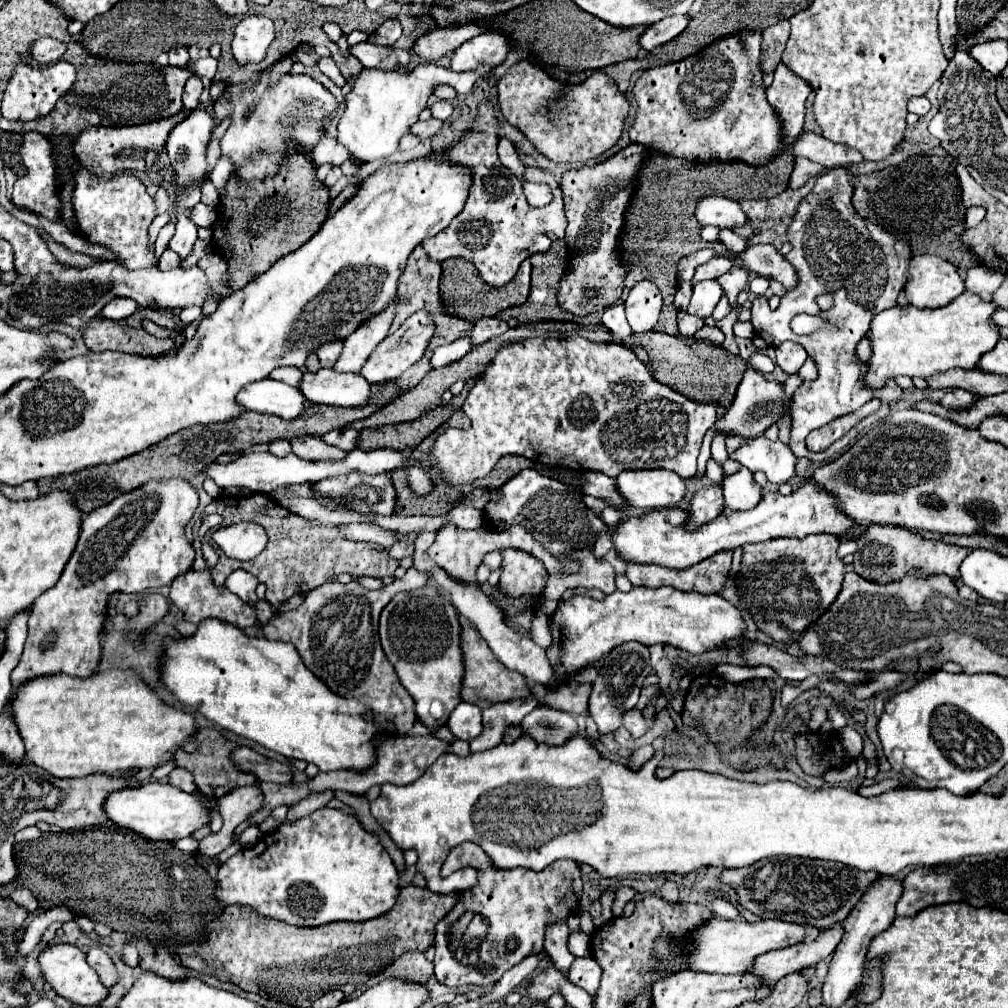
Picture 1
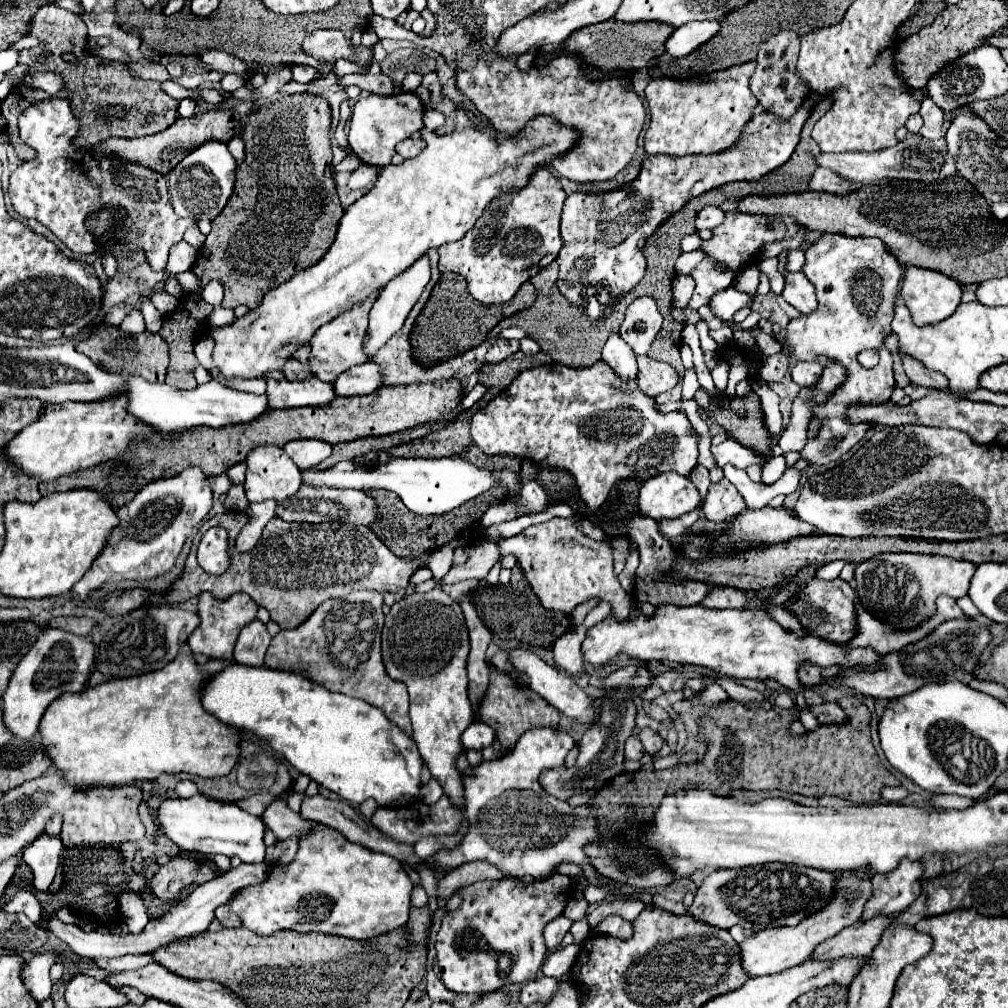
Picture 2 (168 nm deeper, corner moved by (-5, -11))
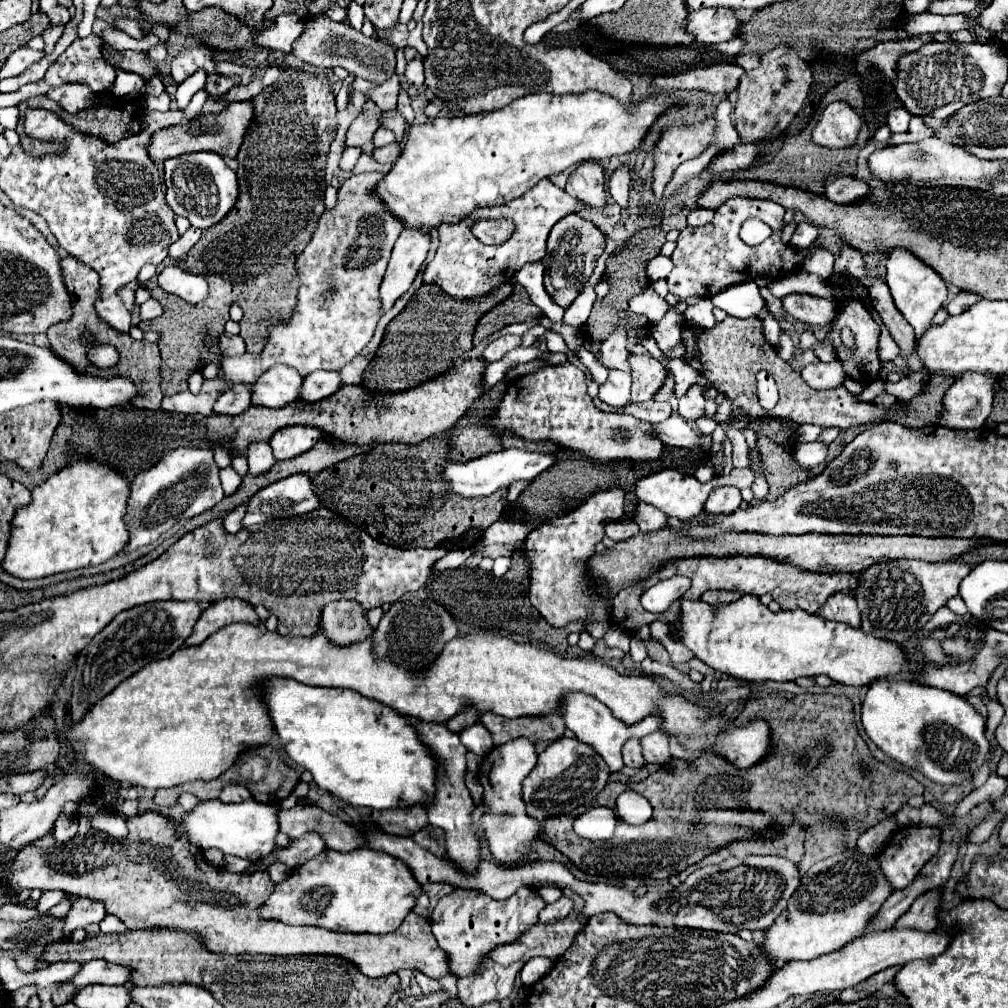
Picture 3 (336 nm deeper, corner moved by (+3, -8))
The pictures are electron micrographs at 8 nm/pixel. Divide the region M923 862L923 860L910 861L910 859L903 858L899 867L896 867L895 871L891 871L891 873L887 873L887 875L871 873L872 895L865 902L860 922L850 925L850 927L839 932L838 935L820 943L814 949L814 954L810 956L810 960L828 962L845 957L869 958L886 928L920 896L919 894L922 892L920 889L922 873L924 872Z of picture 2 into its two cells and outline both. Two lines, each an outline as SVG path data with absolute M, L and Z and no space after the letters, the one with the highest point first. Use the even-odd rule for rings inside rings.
M903 858L899 867L887 875L871 873L872 895L865 902L860 922L878 916L899 915L907 910L922 892L923 862Z
M878 916L865 922L856 922L820 943L810 960L825 962L845 957L870 957L879 943L883 932L898 917Z

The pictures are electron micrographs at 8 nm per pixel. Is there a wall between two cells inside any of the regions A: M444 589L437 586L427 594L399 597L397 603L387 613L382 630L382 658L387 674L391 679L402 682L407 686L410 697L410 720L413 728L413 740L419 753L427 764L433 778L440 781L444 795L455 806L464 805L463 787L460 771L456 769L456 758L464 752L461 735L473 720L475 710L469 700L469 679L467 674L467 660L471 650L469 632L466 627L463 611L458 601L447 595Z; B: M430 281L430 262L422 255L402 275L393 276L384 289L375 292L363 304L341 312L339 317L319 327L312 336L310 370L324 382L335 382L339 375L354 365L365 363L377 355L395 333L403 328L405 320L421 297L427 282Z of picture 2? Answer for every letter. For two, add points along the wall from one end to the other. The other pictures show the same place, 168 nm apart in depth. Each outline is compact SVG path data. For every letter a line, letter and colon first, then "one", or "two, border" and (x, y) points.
A: one
B: two, border (380, 291), (368, 312), (367, 327), (362, 343), (362, 350), (370, 359)

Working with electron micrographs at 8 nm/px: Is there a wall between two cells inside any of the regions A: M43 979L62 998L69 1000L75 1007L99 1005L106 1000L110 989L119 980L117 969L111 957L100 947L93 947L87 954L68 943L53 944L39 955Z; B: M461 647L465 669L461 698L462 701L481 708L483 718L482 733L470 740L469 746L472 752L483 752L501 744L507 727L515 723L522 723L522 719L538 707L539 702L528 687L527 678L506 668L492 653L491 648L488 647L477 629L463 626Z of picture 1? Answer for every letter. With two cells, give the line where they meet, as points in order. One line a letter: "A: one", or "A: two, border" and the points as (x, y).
A: two, border (87, 954), (85, 956), (87, 963), (108, 989)
B: two, border (532, 695), (521, 699), (501, 701), (481, 709)

